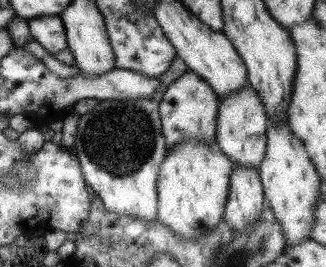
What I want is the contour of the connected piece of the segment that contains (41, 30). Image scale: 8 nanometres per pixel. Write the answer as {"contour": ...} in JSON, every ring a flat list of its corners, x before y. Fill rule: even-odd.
{"contour":[[43,16,29,19,31,34,52,54,67,50,66,26,58,16]]}

